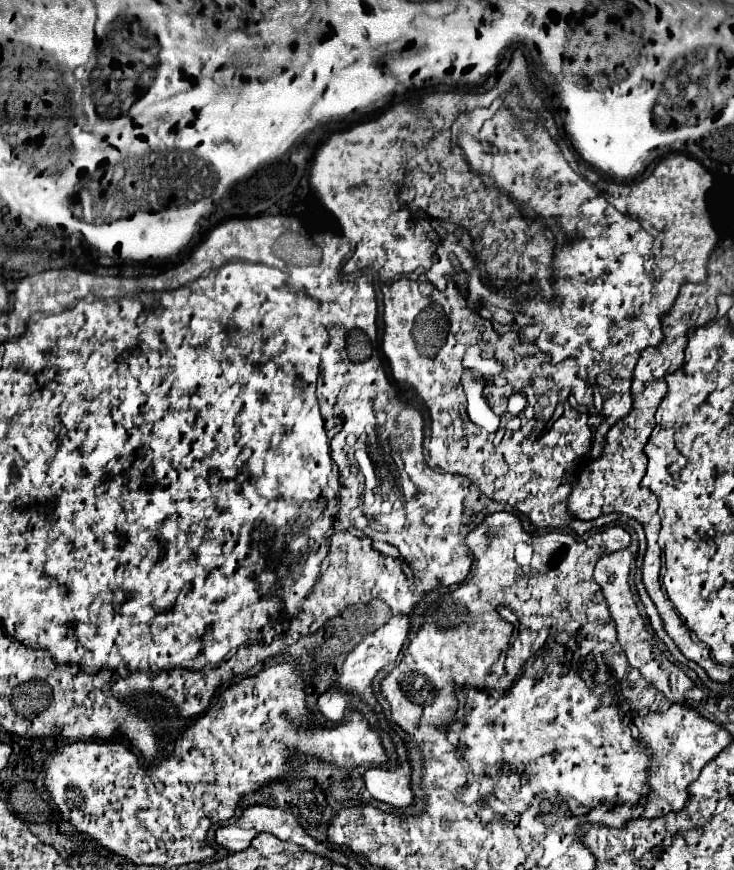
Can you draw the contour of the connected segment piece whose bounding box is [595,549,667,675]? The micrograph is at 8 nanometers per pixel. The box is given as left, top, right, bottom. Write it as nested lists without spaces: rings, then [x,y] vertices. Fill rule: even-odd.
[[[629,549],[625,551],[615,551],[615,553],[609,553],[605,557],[601,557],[595,565],[595,583],[601,587],[605,587],[605,601],[609,605],[609,611],[611,611],[611,617],[617,625],[617,635],[619,635],[619,643],[627,655],[627,661],[631,667],[639,669],[641,675],[655,675],[661,667],[663,661],[665,661],[665,649],[659,645],[659,641],[647,631],[643,619],[641,619],[641,613],[637,609],[637,603],[631,595],[631,589],[629,589],[629,571],[631,571],[631,561],[633,561],[633,553]],[[609,573],[615,573],[615,579],[613,581],[607,581],[607,575]]]

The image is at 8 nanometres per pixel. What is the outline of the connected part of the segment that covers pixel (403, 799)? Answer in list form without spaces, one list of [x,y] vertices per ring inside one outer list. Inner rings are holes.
[[[396,734],[392,735],[392,739],[397,753],[397,768],[367,769],[363,781],[373,799],[395,807],[405,807],[413,803],[413,793],[410,788],[411,768],[403,740]]]

